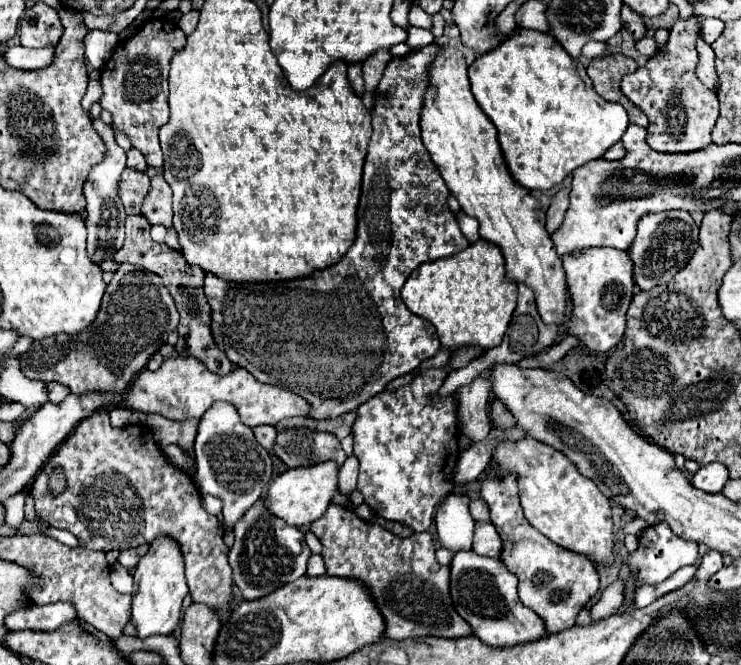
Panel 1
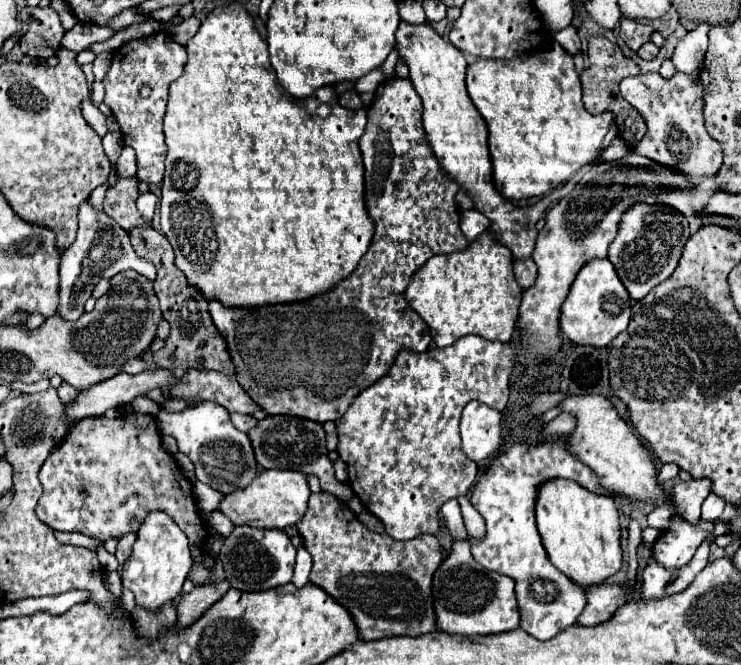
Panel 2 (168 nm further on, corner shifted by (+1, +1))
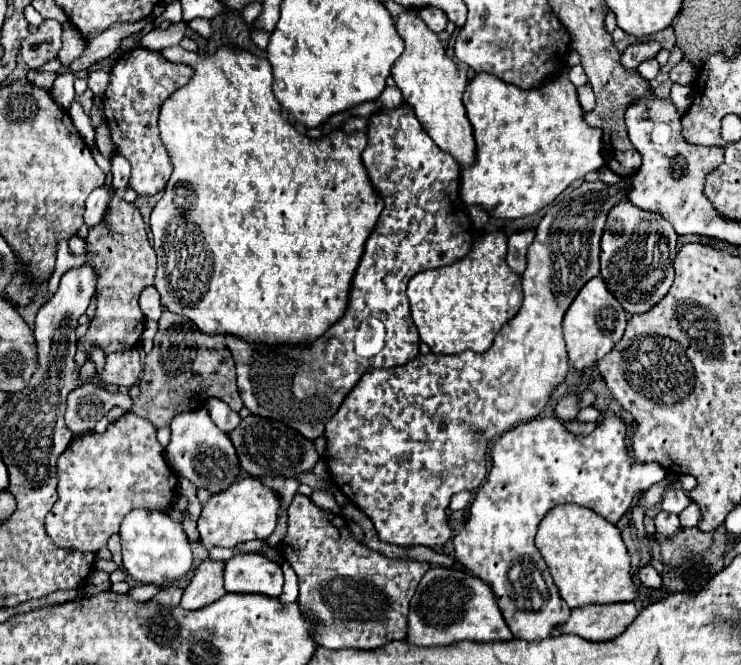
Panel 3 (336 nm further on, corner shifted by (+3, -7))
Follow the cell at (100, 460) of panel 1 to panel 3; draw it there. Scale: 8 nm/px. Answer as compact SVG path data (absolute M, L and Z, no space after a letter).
M131 411L109 423L107 431L101 435L93 431L73 439L59 459L57 475L59 501L47 515L47 533L59 547L91 553L107 545L129 511L137 507L167 511L175 499L173 491L177 487L177 477L165 463L155 427Z

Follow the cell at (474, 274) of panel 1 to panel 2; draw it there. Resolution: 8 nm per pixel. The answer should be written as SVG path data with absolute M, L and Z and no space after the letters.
M489 231L481 233L461 253L435 255L419 267L405 289L405 301L423 317L437 347L453 345L465 335L507 343L515 335L515 319L521 305L521 287L513 275L513 257Z

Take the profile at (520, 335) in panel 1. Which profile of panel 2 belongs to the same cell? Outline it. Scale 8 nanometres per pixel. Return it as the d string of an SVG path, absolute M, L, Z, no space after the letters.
M527 259L527 261L515 261L513 263L515 267L515 277L517 277L517 283L523 291L531 289L537 281L537 267L533 263L533 259Z

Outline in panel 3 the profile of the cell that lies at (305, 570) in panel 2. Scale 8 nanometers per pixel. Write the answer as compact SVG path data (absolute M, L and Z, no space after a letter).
M283 563L281 565L283 569L283 577L285 577L285 585L283 585L283 593L279 595L279 601L281 603L293 603L297 601L297 575L291 571L289 563Z

